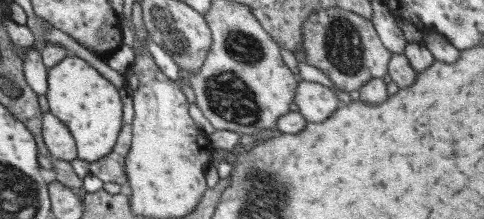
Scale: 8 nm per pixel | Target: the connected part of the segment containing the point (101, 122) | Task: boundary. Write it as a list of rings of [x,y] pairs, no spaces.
[[[67,55],[56,65],[47,68],[47,90],[45,97],[49,112],[57,117],[70,132],[75,141],[77,158],[92,163],[104,157],[116,143],[122,122],[122,103],[117,87],[104,79],[87,61],[74,55]]]

